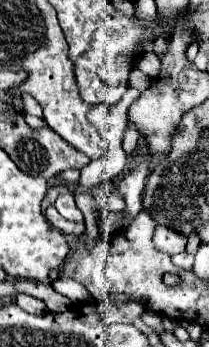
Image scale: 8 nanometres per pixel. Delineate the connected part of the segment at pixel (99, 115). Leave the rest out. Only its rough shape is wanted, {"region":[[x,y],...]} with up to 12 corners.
{"region":[[128,87],[116,105],[98,103],[88,121],[104,137],[124,137],[128,107],[140,91]]}

